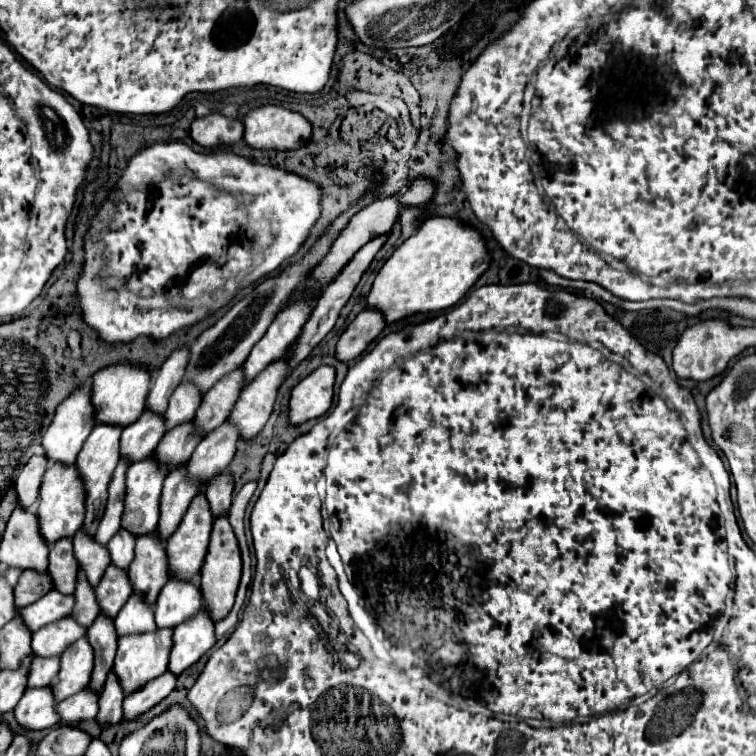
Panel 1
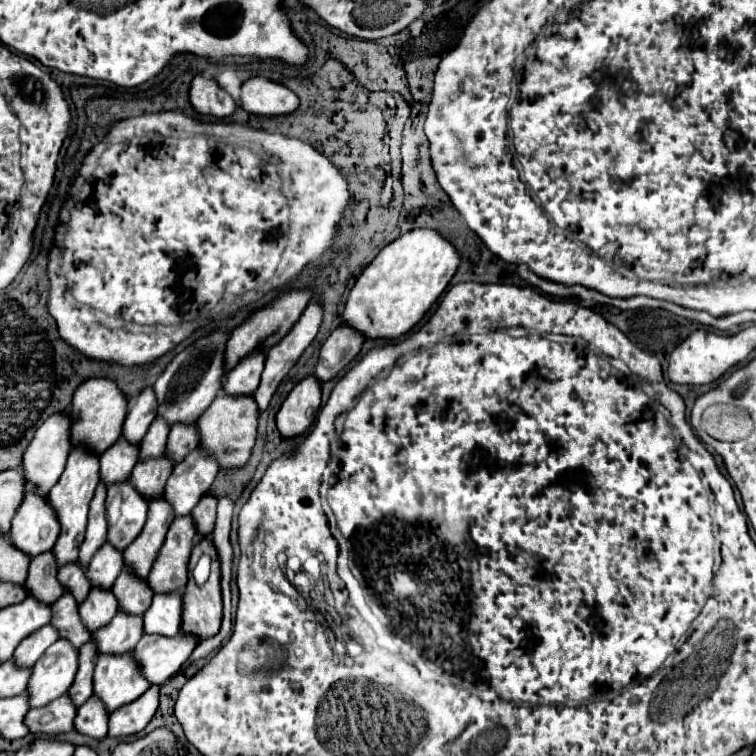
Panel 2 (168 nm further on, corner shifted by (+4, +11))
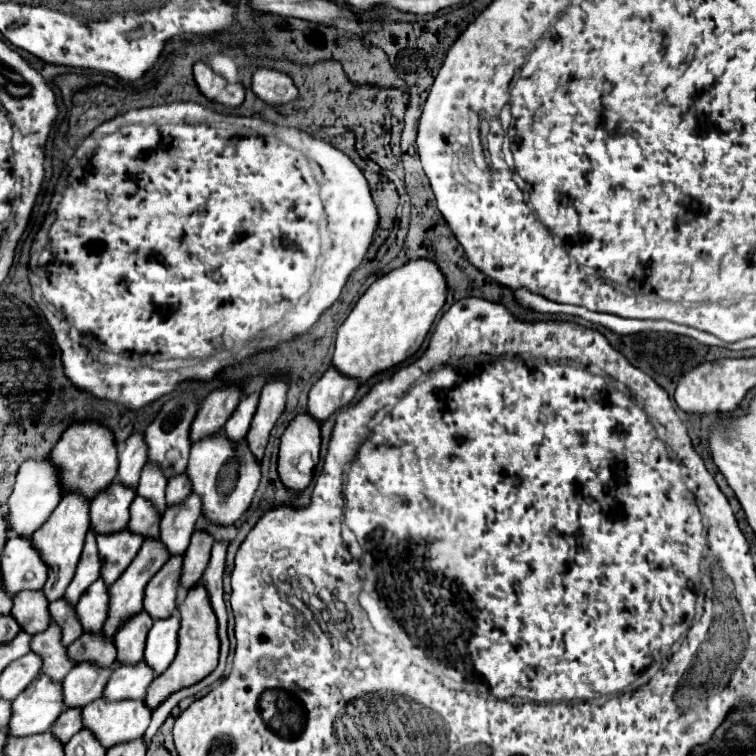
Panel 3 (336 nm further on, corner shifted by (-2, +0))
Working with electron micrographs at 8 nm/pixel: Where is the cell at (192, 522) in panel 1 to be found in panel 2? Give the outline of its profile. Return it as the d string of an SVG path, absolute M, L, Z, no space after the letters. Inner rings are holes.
M190 515L176 517L170 525L166 541L146 579L154 593L182 591L188 581L188 559L196 543L196 527Z

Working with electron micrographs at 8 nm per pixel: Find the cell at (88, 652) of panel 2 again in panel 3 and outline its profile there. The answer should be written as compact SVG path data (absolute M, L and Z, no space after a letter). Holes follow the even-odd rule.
M68 708L60 714L60 718L52 726L52 734L64 744L82 730L82 708Z

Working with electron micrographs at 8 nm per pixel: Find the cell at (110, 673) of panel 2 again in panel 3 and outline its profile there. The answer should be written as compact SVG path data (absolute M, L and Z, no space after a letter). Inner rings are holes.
M96 698L82 710L84 728L92 730L104 748L140 738L150 724L150 716L152 708L144 700Z

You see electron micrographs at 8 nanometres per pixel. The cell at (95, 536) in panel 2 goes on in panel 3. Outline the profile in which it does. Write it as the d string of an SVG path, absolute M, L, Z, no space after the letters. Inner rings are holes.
M90 530L86 536L86 544L84 544L84 552L82 552L76 576L64 596L68 596L72 604L76 604L82 592L98 578L100 578L100 556L98 556L98 546L96 546L96 532Z

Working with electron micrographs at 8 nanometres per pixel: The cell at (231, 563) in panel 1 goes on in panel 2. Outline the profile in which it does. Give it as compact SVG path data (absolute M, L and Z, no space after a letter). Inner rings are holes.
M204 537L200 543L196 543L196 547L192 549L192 557L188 563L188 583L184 589L184 603L182 603L182 633L190 633L194 637L198 637L198 641L204 641L206 637L212 637L218 633L220 629L220 619L222 619L222 597L220 597L220 561L218 555L210 543L210 537ZM208 553L212 557L212 571L210 577L204 585L196 585L192 579L192 569L198 563L198 559Z

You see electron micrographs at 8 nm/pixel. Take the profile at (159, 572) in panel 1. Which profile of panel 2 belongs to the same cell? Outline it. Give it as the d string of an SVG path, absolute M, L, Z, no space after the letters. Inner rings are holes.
M130 571L120 573L120 577L112 587L112 593L118 601L118 609L128 615L144 615L154 597L146 581L132 577Z

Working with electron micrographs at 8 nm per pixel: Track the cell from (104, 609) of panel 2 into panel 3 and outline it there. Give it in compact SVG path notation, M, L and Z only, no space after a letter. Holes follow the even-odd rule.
M84 632L68 646L68 656L76 662L92 660L96 664L108 666L116 660L116 646L102 632Z

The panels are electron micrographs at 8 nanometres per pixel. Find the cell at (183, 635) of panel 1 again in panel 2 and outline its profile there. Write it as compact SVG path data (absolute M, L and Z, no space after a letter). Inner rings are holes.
M178 633L176 637L158 637L144 635L132 651L134 661L142 669L142 677L150 681L150 685L162 685L166 679L180 669L180 665L190 657L196 647L196 637Z

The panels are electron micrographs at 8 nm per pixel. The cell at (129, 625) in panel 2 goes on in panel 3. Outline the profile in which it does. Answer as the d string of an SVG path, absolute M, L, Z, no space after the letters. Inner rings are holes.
M82 662L76 664L64 678L64 704L68 708L72 706L86 706L92 700L100 698L104 692L104 686L108 684L108 678L116 668L120 668L122 662L112 662L110 666L102 668L94 662Z

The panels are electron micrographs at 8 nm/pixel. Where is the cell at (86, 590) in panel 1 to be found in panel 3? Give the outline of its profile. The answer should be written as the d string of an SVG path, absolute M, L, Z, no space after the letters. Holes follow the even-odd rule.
M52 622L50 628L32 640L32 650L44 656L44 674L54 680L62 680L72 668L74 662L66 654L66 646L62 644L62 628Z

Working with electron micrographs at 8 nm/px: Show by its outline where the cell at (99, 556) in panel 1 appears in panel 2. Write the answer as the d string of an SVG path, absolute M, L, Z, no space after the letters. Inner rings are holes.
M68 563L68 565L60 567L58 569L58 581L62 581L62 587L68 593L72 593L72 597L76 599L76 605L80 605L90 591L86 571L78 563Z

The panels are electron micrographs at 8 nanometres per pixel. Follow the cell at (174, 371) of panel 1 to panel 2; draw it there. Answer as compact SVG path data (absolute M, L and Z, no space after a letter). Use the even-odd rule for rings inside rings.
M148 387L138 395L132 407L128 407L128 413L122 425L122 439L132 445L140 445L154 417L156 417L156 397L152 387Z

